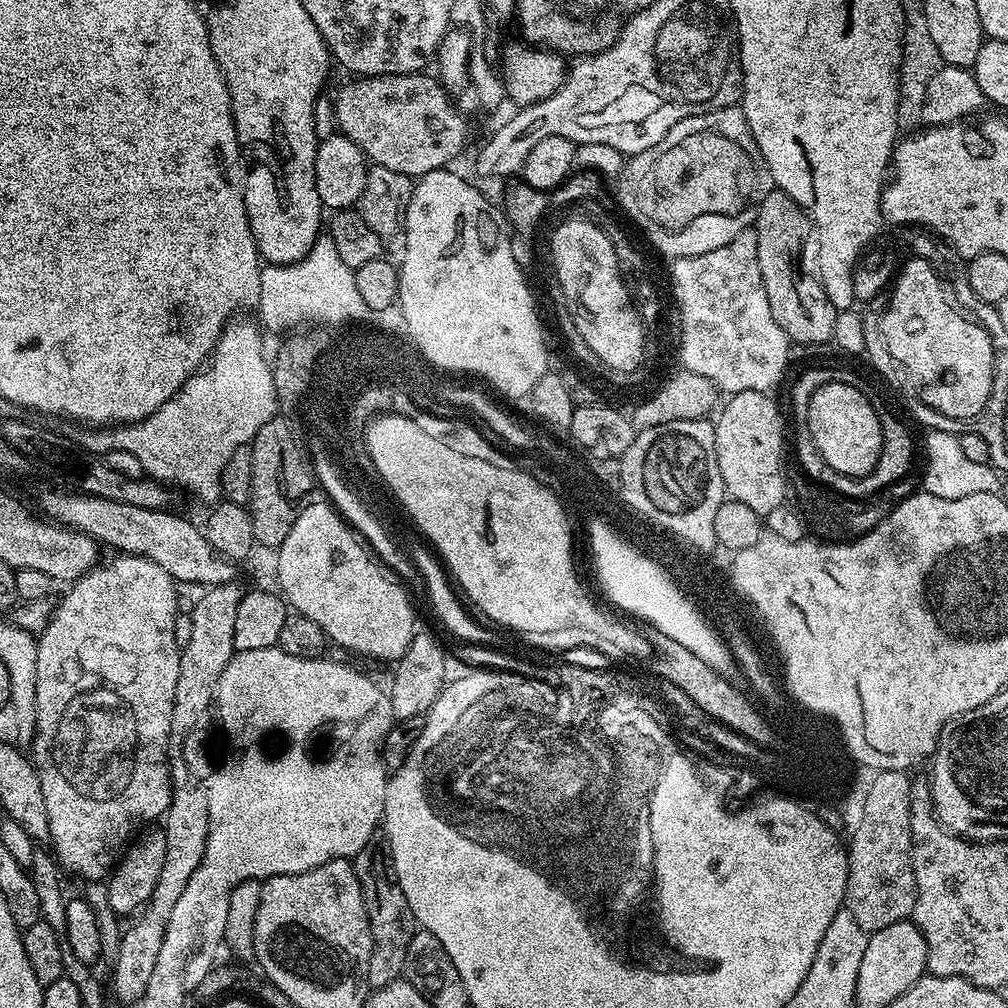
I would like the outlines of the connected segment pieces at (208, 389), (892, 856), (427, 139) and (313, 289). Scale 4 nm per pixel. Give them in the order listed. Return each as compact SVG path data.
M233 319L224 327L224 333L216 343L216 351L212 353L206 367L191 376L170 399L162 402L162 406L158 406L154 414L139 420L137 424L118 424L104 426L99 430L84 430L88 432L81 434L79 443L93 454L134 454L134 458L142 462L144 475L151 476L153 480L159 480L176 490L185 488L190 495L197 496L200 500L219 501L222 496L222 470L226 470L230 454L251 445L261 426L273 420L278 412L273 365L269 358L267 360L264 357L265 337L255 323L252 325L248 320L239 319Z
M887 772L872 784L868 804L864 804L864 824L856 832L856 844L846 844L848 849L848 877L844 891L843 907L853 915L854 921L867 934L886 930L894 922L909 919L916 901L916 879L912 869L912 831L910 830L910 798L913 777L908 772Z
M423 72L349 79L352 81L336 96L339 135L350 138L350 142L361 148L372 164L386 166L386 170L398 170L398 174L419 178L427 172L448 168L468 140L468 124L463 114L450 102L447 89L433 75L428 75Z
M324 234L314 242L310 254L293 264L265 263L260 270L260 299L258 320L268 320L272 328L284 328L284 324L296 324L296 320L344 320L344 316L364 316L362 298L358 295L358 282L354 269L342 262L338 250L334 250L332 237Z

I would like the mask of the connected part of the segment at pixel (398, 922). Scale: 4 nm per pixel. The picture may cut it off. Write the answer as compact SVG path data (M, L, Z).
M379 843L367 844L354 858L356 877L362 886L362 898L366 902L366 914L372 935L368 971L368 986L372 990L401 979L406 950L410 950L410 938L418 931L410 902L406 902L406 894L402 894L402 886L396 877L392 857L389 856L387 847Z

